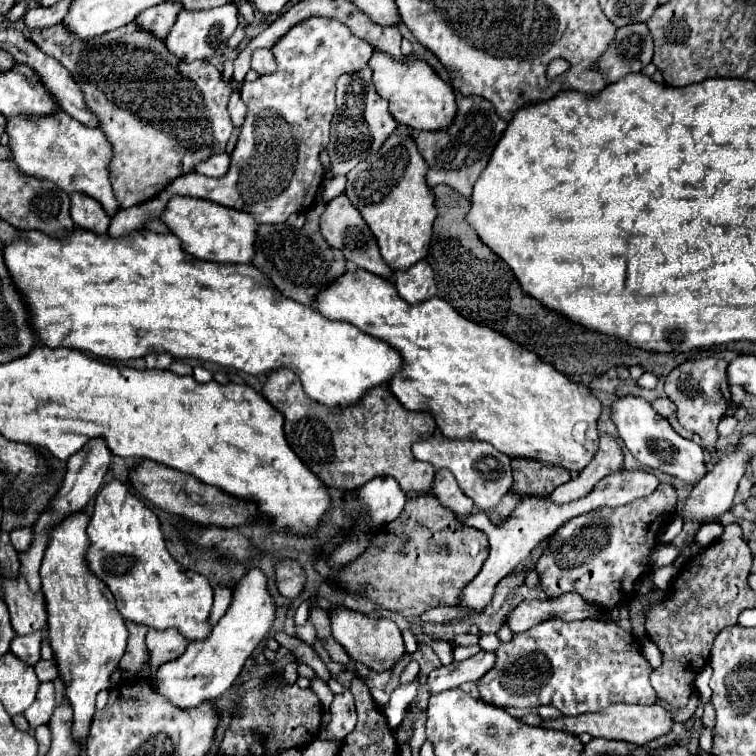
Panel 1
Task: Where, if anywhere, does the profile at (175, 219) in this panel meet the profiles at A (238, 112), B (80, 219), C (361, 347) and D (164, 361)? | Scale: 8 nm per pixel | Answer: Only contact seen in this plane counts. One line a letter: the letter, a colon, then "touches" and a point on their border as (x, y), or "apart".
A: apart
B: apart
C: touches (205, 259)
D: apart

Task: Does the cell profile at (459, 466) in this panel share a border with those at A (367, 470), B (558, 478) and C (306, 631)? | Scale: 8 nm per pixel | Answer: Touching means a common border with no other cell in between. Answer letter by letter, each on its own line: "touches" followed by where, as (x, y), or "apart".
A: touches (419, 459)
B: touches (512, 474)
C: apart

